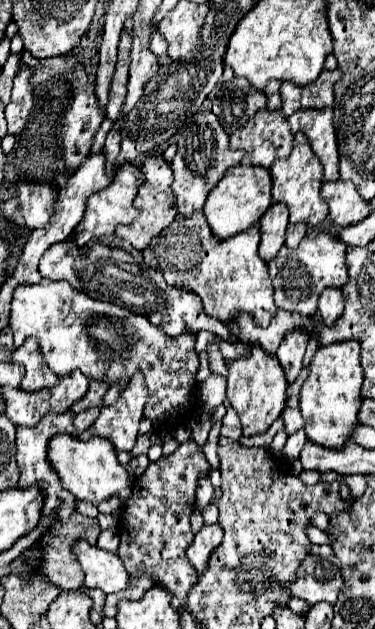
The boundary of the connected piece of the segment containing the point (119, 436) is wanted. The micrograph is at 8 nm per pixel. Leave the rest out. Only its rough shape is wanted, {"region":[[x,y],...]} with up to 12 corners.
{"region":[[140,372],[80,436],[130,452],[148,400]]}

